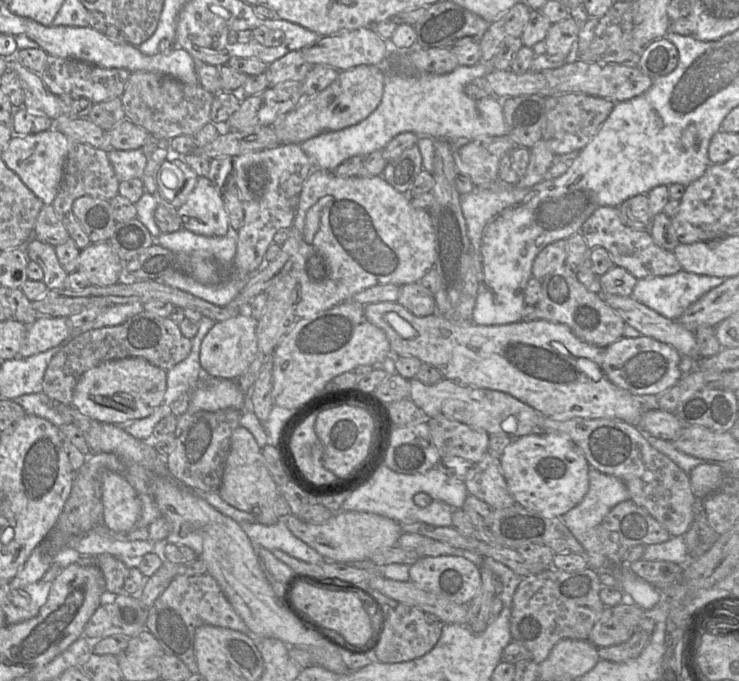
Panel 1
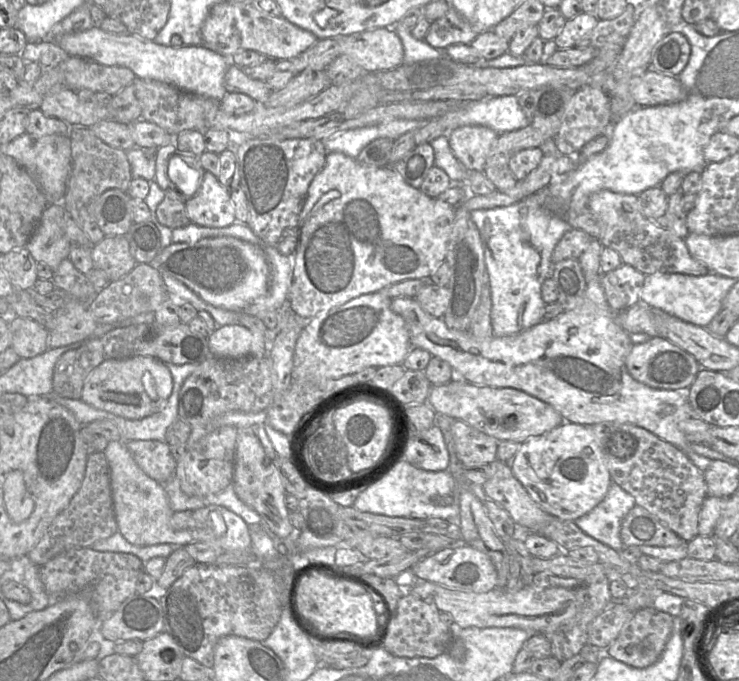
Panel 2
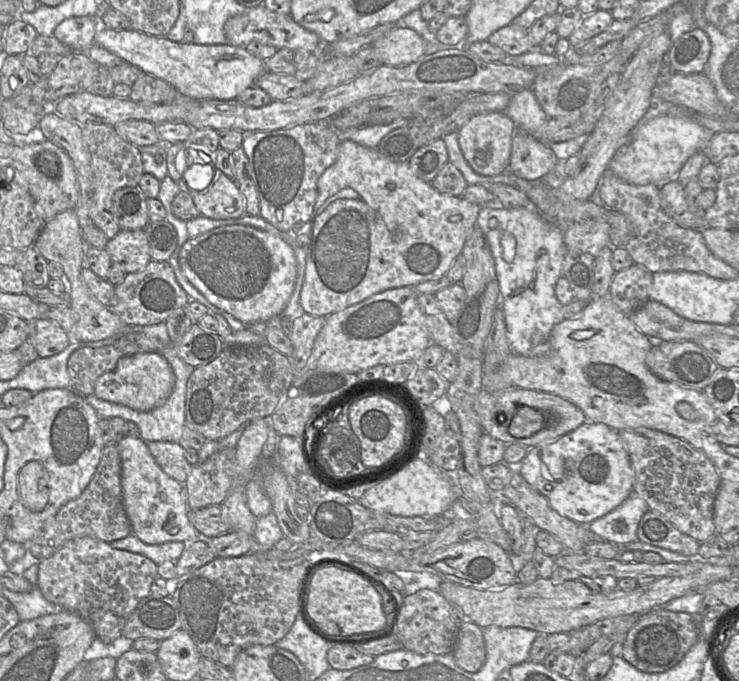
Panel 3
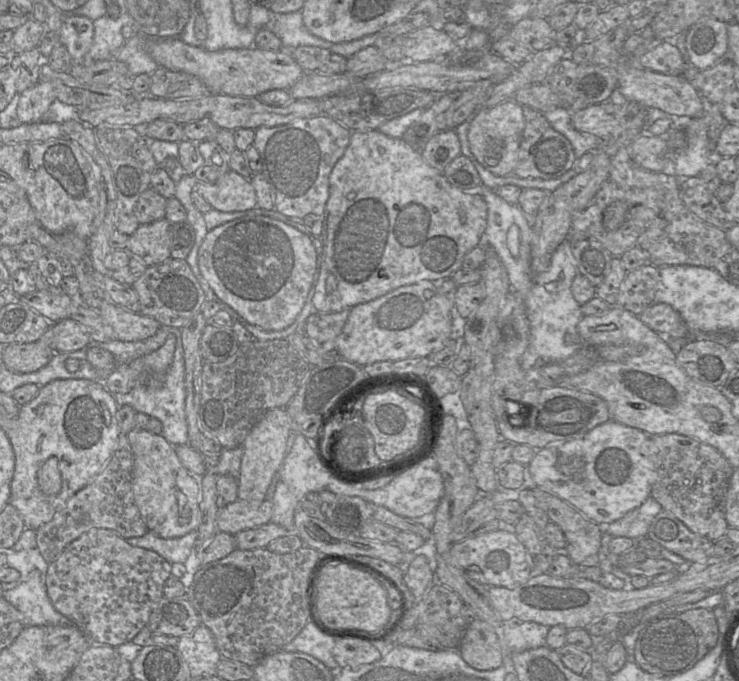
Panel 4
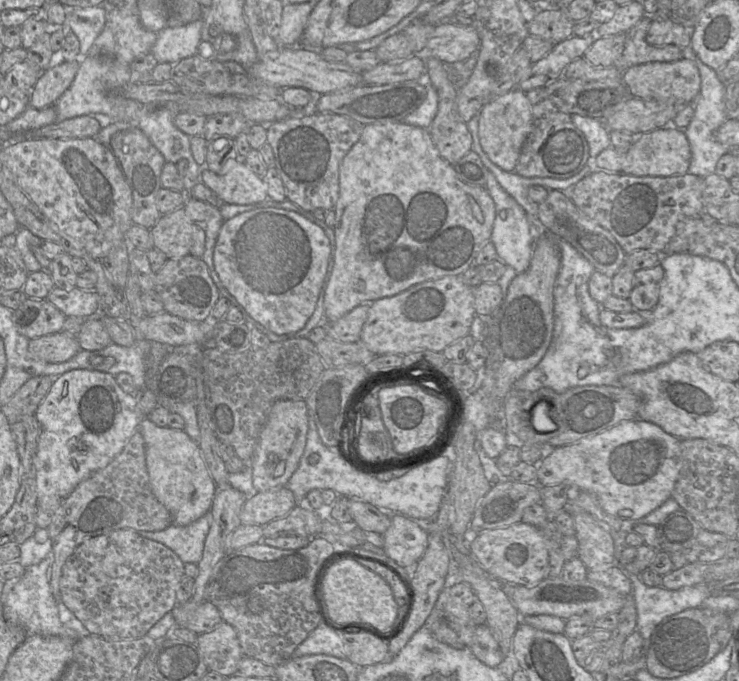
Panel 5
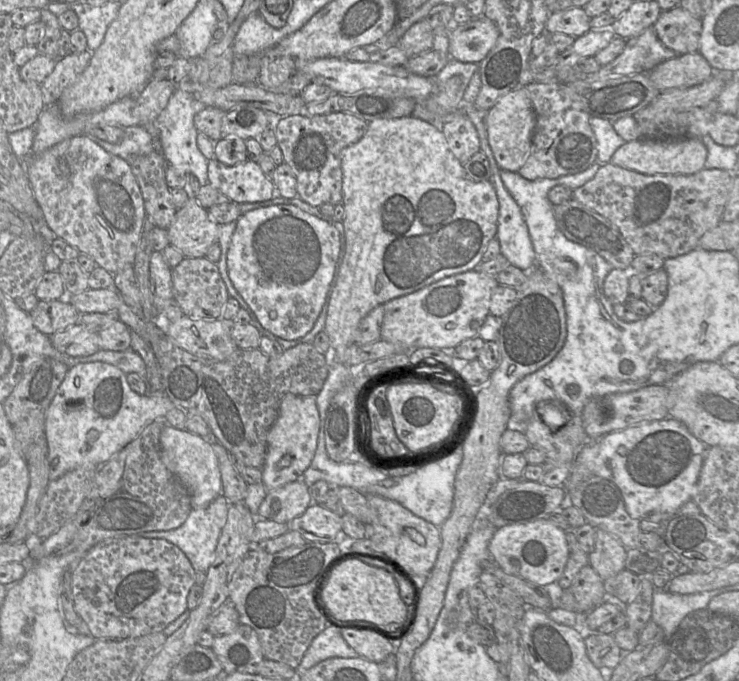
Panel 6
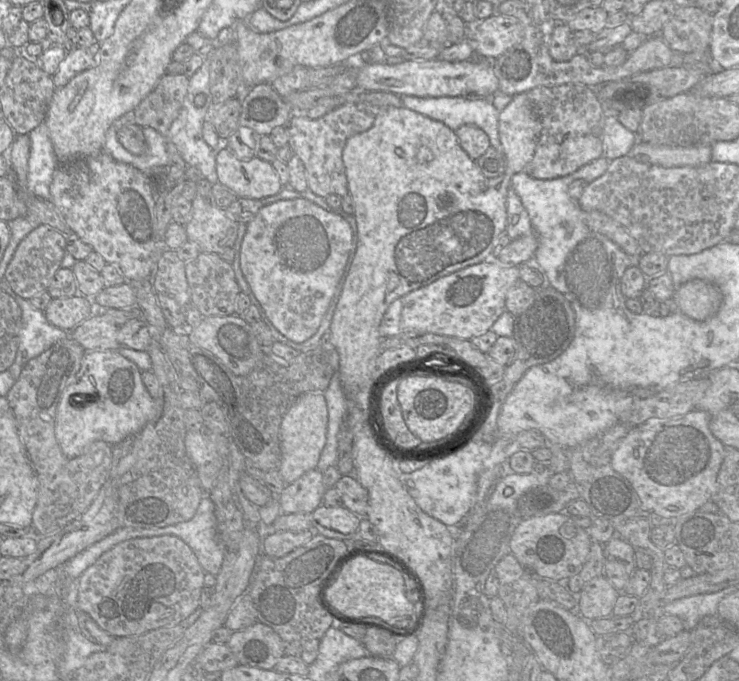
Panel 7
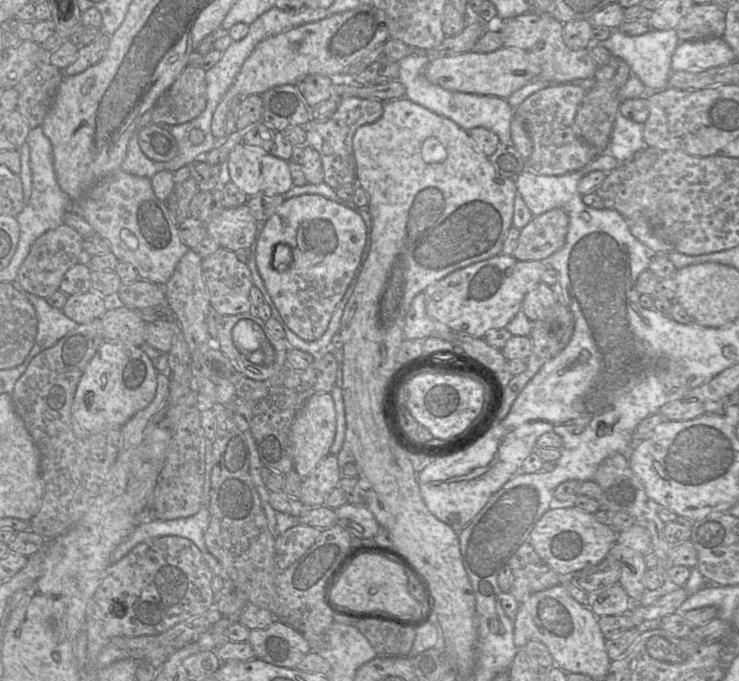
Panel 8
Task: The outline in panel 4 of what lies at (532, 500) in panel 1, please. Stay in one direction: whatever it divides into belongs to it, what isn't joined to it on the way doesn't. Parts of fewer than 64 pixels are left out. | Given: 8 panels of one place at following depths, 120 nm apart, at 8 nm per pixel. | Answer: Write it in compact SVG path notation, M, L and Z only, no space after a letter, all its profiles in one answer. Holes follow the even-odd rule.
M609 420L582 438L536 450L527 465L524 487L538 487L558 496L598 525L612 523L639 507L650 496L658 480L651 455L651 436Z

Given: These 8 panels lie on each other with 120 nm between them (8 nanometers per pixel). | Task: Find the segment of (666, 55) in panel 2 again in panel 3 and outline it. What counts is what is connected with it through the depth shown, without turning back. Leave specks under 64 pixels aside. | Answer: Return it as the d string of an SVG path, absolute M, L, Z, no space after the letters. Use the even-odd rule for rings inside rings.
M695 27L672 43L667 62L674 73L703 73L711 52L711 42L704 30Z

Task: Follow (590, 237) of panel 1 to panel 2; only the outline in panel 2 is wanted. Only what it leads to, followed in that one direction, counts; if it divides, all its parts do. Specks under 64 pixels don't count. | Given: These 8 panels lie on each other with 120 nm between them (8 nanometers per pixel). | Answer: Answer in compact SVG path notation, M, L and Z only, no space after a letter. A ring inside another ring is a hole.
M603 189L591 195L588 208L602 222L600 243L616 250L624 264L631 265L644 275L679 273L702 276L710 273L703 263L691 256L684 239L656 225L641 213L638 195Z

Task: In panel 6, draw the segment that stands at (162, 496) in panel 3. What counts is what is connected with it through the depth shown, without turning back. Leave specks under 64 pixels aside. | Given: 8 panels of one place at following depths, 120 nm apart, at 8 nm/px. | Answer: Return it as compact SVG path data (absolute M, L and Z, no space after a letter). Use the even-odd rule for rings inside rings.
M168 425L160 435L161 459L168 470L187 488L192 509L209 505L222 493L222 480L217 456L203 436Z

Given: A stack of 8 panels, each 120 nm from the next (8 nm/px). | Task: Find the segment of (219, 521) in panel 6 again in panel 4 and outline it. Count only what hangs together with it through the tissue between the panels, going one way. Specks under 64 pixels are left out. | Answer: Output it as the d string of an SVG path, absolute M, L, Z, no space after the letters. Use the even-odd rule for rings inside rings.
M198 530L172 539L161 538L153 532L148 532L141 537L133 537L126 540L132 546L156 552L172 564L184 563L188 559L198 536Z

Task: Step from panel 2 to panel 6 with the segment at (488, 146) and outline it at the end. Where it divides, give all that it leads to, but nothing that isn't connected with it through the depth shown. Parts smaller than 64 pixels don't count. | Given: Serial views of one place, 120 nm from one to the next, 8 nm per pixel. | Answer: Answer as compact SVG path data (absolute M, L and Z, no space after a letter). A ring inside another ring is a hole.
M526 87L502 96L486 113L488 142L500 170L518 172L530 155L536 115Z

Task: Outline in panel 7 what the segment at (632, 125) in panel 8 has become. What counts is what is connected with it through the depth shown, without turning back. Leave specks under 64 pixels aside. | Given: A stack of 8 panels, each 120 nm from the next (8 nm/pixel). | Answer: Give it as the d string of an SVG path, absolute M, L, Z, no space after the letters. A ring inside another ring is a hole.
M606 116L603 128L604 157L611 161L625 156L637 142L637 134L625 128L616 116Z

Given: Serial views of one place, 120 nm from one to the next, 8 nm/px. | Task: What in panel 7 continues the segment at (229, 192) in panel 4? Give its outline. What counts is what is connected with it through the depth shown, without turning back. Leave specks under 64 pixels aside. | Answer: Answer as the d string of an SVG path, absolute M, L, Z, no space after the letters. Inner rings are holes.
M226 147L216 153L218 183L233 191L239 198L263 199L279 193L284 186L270 162L258 157L239 160Z

